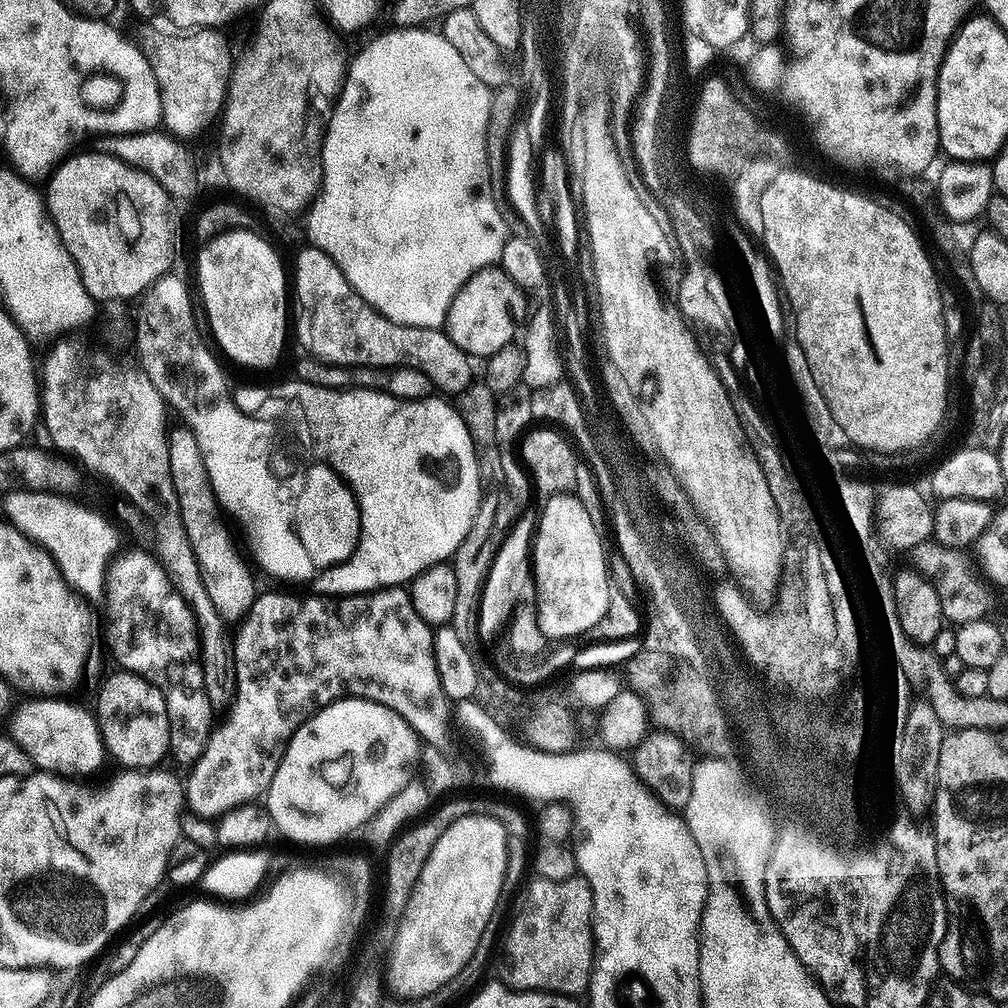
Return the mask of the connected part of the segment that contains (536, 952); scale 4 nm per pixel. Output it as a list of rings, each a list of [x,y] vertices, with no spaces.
[[[568,880],[557,884],[536,884],[520,900],[520,916],[532,932],[516,932],[509,942],[512,951],[512,985],[514,992],[557,992],[567,996],[583,997],[588,992],[592,973],[592,921],[594,904],[588,896]]]

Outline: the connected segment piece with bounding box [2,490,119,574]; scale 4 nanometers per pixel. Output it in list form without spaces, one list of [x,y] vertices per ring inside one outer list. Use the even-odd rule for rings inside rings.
[[[14,490],[5,493],[2,500],[7,523],[17,532],[34,538],[42,545],[65,574],[95,573],[102,554],[110,550],[112,542],[119,540],[119,536],[108,525],[104,525],[93,515],[85,515],[84,511],[71,507],[69,503],[51,497],[50,494],[39,495]]]

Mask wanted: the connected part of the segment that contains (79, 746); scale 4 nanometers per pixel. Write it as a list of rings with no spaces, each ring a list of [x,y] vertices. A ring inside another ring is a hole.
[[[43,696],[26,698],[8,720],[7,742],[17,752],[28,757],[41,771],[61,776],[86,776],[105,761],[93,735],[93,723],[88,710],[68,703],[51,701]]]

